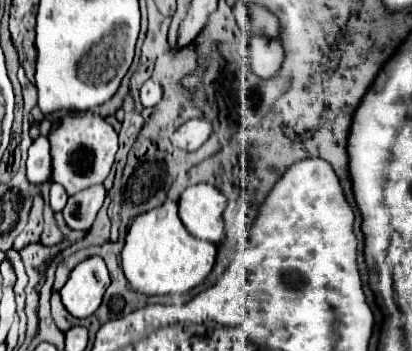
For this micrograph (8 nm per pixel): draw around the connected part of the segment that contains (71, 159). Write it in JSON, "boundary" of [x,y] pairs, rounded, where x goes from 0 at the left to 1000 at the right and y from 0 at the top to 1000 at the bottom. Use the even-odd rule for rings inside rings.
{"boundary":[[[138,316],[129,333],[143,333],[143,356],[114,385],[124,407],[124,447],[129,447],[129,499],[124,510],[158,533],[163,556],[182,556],[211,533],[240,527],[260,510],[279,436],[284,436],[284,379],[279,368],[255,345],[255,333],[221,322],[221,316]],[[187,430],[211,430],[211,470],[192,476],[187,459],[201,459]]]}

